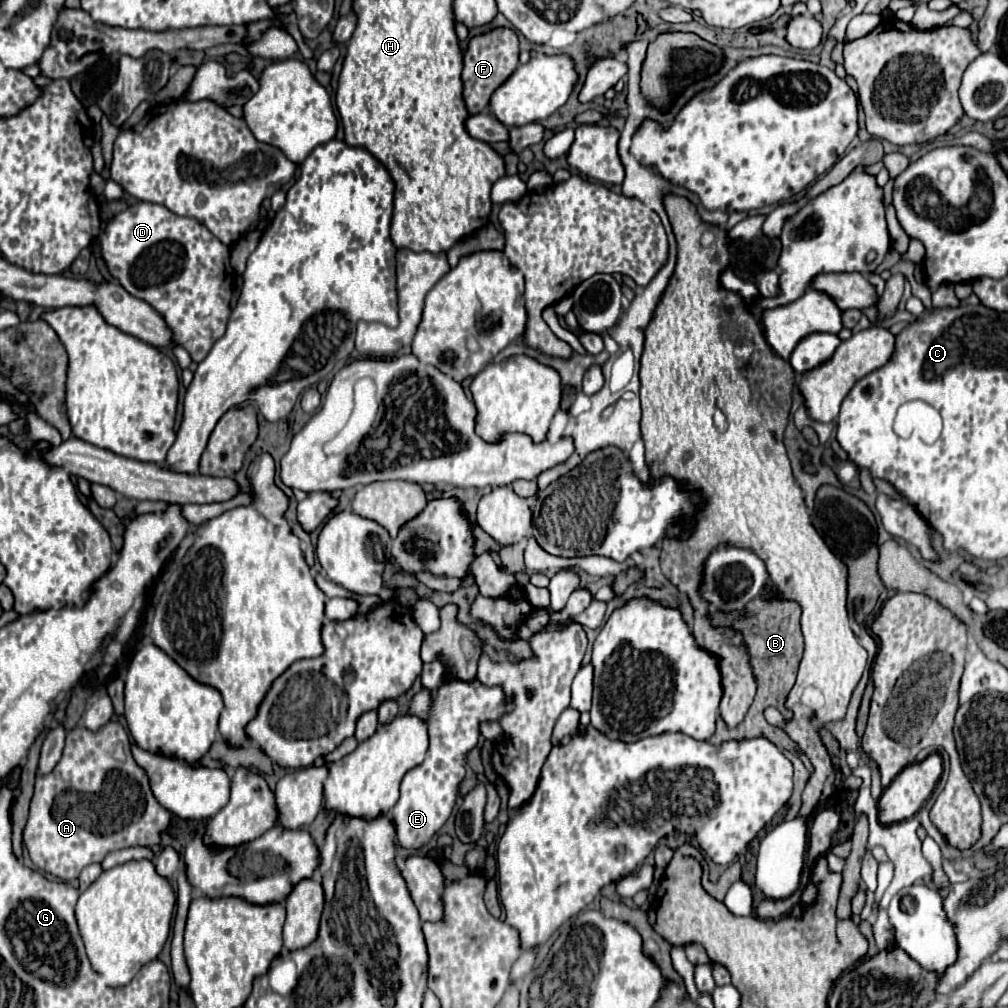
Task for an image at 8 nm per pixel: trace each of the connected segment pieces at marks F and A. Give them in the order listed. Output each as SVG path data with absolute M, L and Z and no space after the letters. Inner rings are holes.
M495 27L487 33L475 35L469 39L469 45L463 53L463 101L471 115L487 109L491 93L515 71L519 63L519 39L511 27Z
M113 719L97 733L83 727L83 723L77 723L77 727L67 733L67 743L61 761L49 775L39 777L35 783L29 821L23 831L23 843L29 849L29 857L37 865L37 869L47 871L53 877L59 877L61 881L73 881L87 865L101 863L103 857L111 851L157 845L159 835L167 829L169 821L171 813L161 807L159 801L153 797L145 771L135 763L131 755L131 741L121 723ZM119 745L123 745L125 749L123 763L119 763Z

